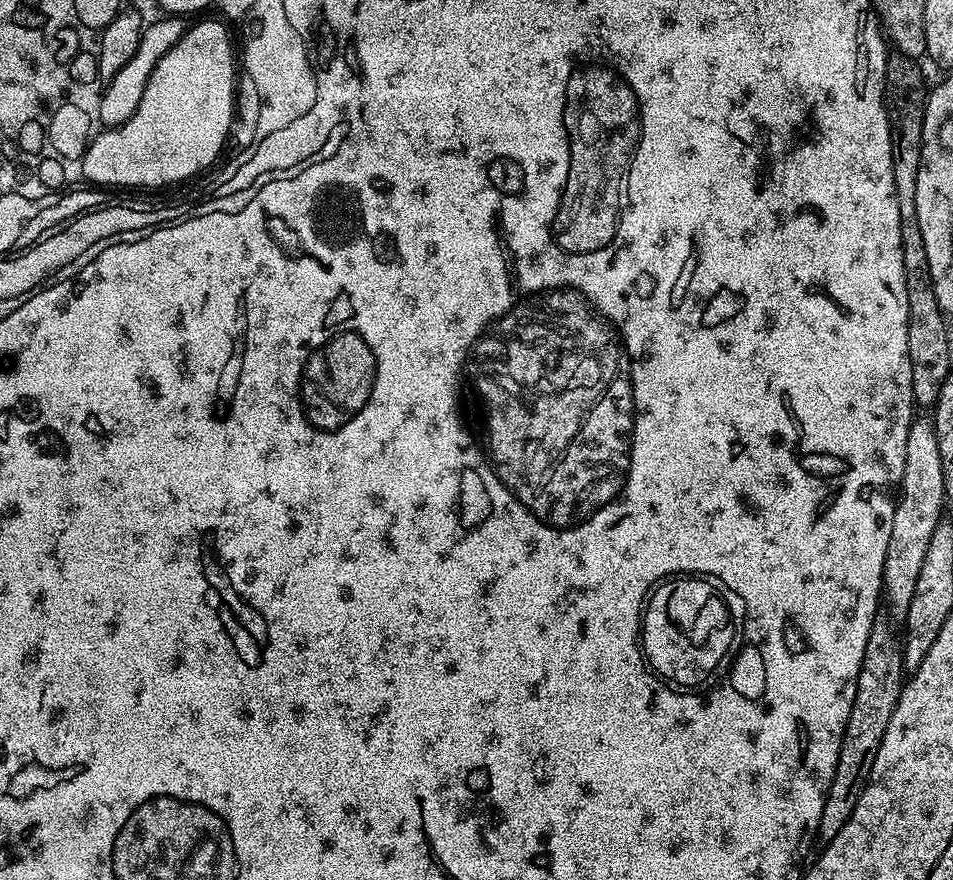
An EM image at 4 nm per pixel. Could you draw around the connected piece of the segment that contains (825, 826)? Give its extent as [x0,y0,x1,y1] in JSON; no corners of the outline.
[816,622,905,841]

